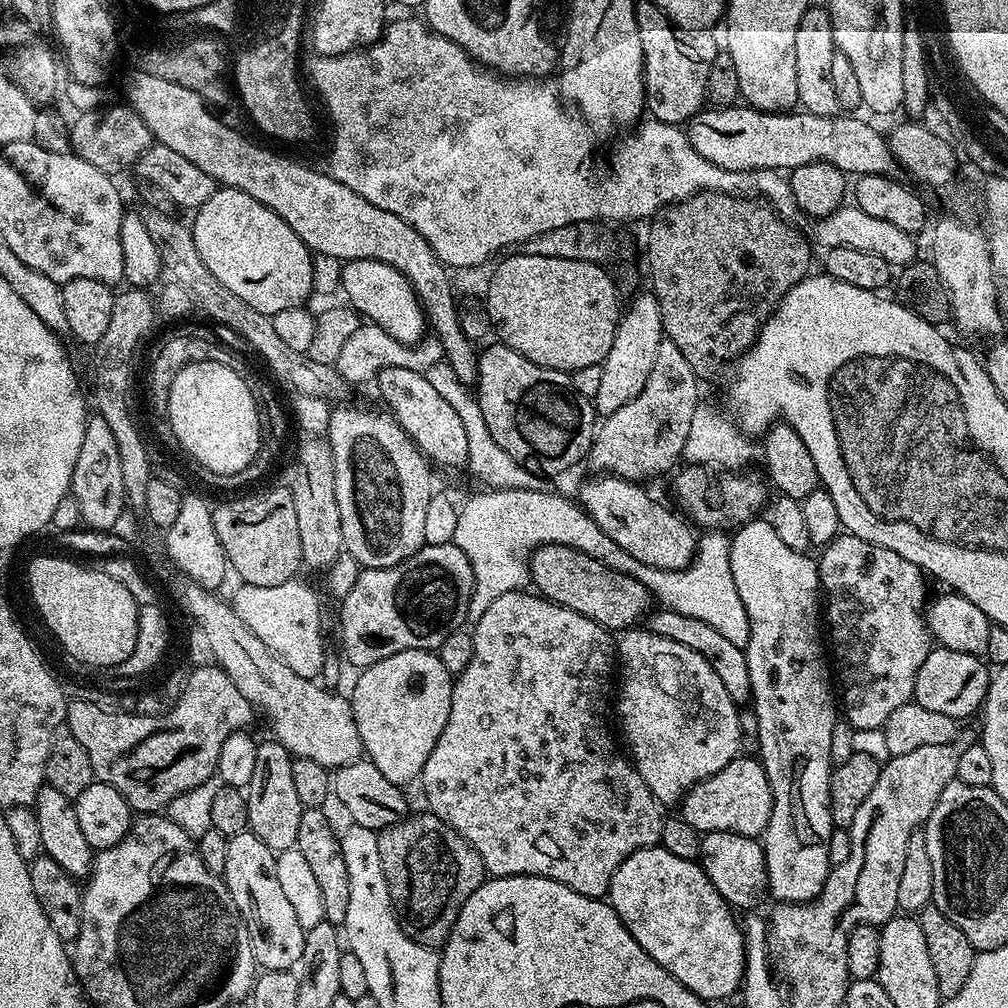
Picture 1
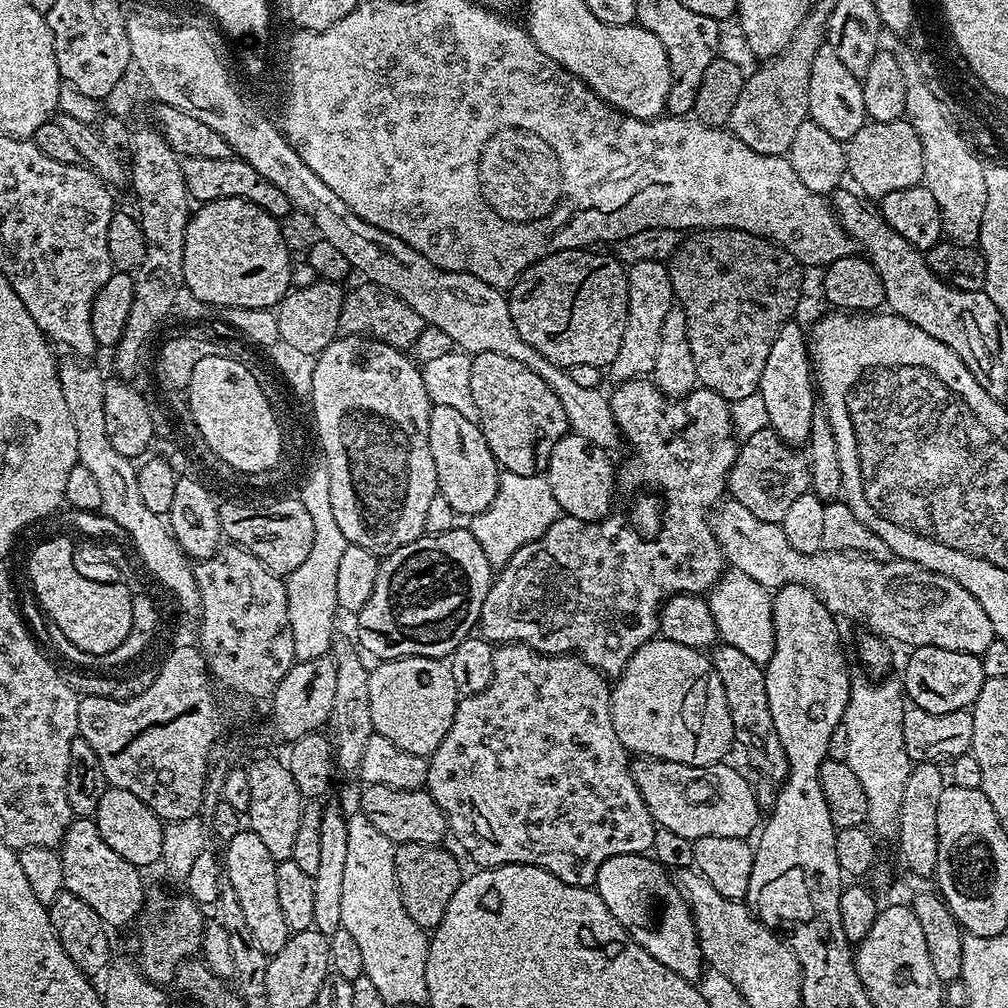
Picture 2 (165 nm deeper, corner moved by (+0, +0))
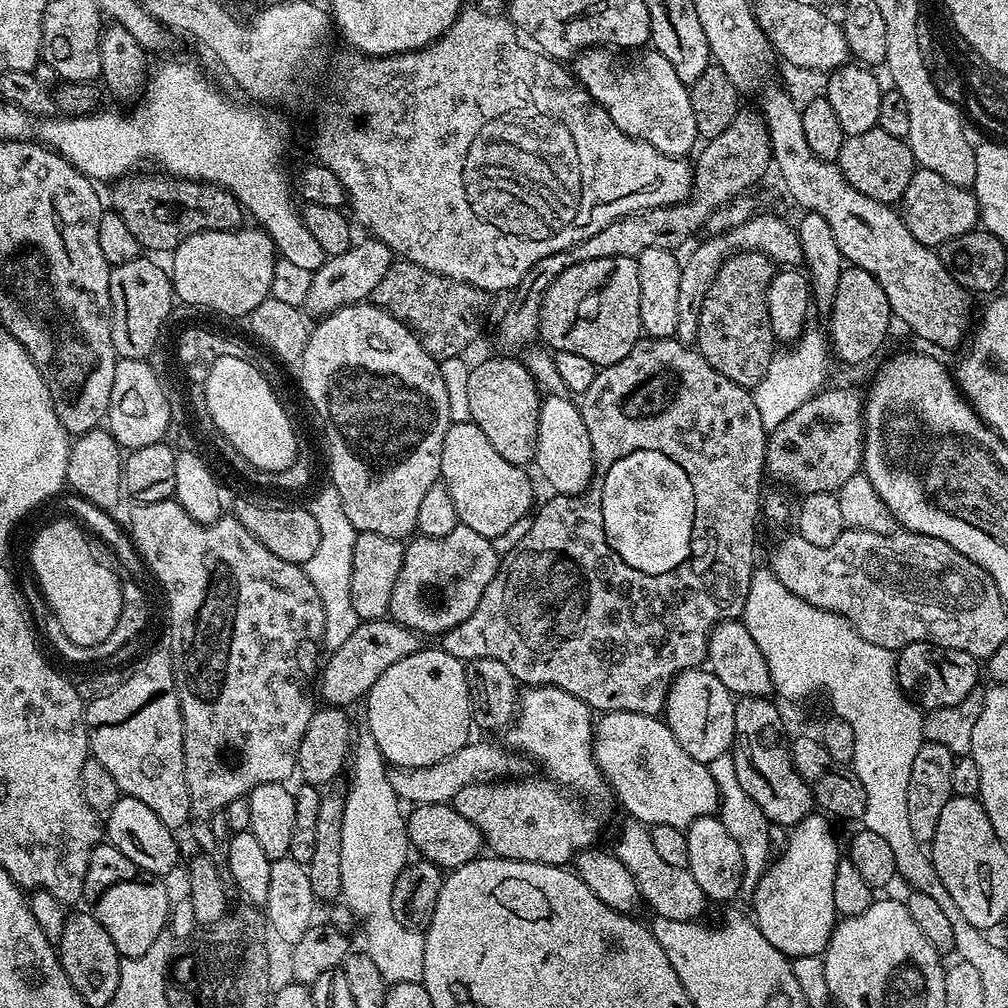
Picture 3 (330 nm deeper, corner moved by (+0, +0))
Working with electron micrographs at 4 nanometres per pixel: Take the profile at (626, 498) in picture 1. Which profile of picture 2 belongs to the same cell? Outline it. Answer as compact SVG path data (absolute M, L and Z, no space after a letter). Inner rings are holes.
M575 434L563 436L550 454L546 479L561 513L579 520L602 520L613 511L612 495L616 492L616 472L608 461L609 453Z

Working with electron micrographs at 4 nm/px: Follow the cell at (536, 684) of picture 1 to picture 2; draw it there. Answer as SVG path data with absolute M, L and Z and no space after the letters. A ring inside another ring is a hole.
M502 644L494 651L494 674L490 678L490 686L486 686L486 690L482 690L473 696L460 696L456 701L456 709L454 710L454 722L450 726L450 730L446 730L446 738L442 738L440 745L432 751L432 755L427 757L428 762L428 782L426 791L434 798L434 802L438 802L438 806L442 810L442 814L448 820L448 830L451 839L456 839L458 843L464 847L464 852L470 859L480 868L500 868L503 864L529 864L535 868L546 870L550 874L554 874L554 878L558 878L562 882L566 882L570 886L578 886L579 888L592 888L598 878L598 870L602 866L602 862L606 862L615 856L622 854L634 854L639 856L647 853L654 842L654 834L658 827L653 820L650 810L646 806L646 802L642 802L642 794L638 790L638 786L632 777L632 766L630 763L630 753L622 746L622 742L618 742L618 734L614 734L614 722L612 721L612 690L610 687L609 677L603 672L598 671L594 666L590 666L586 661L580 659L575 654L566 656L547 656L541 652L536 652L530 646L525 644Z

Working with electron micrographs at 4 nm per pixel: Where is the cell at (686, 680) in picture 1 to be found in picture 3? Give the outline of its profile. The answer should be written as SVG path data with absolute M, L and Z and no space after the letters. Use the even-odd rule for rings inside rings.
M688 668L673 679L662 713L668 729L678 738L678 746L698 762L709 765L712 760L727 753L735 738L734 710L736 700L732 692L718 682L711 670Z

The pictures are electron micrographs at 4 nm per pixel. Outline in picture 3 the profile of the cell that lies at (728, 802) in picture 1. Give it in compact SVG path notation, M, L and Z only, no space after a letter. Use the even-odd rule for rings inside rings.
M606 712L595 721L593 733L593 752L600 773L608 781L608 787L617 805L628 811L633 820L645 826L674 826L688 829L694 821L703 816L717 815L720 795L709 765L698 762L678 746L678 738L668 729L660 716L647 716L637 712Z

